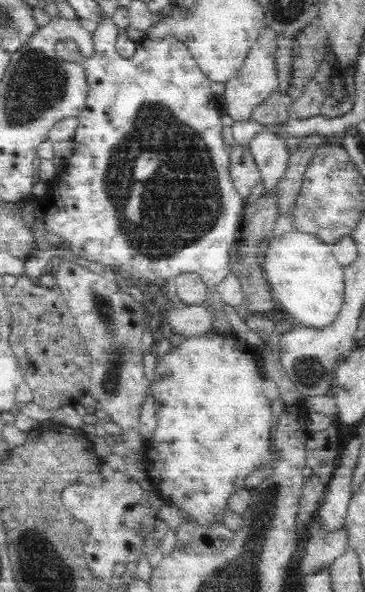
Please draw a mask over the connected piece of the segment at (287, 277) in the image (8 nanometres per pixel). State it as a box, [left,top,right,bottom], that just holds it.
[257,227,344,328]

